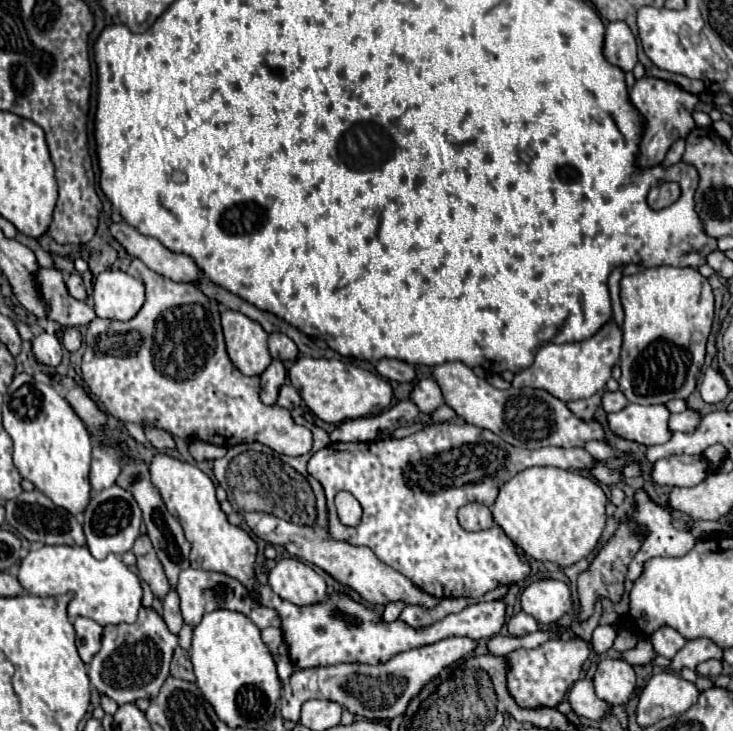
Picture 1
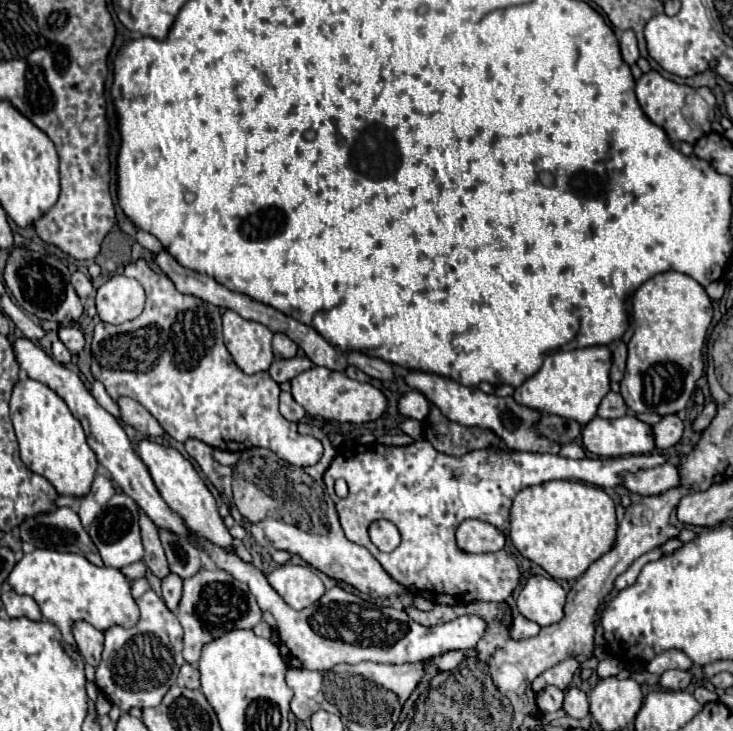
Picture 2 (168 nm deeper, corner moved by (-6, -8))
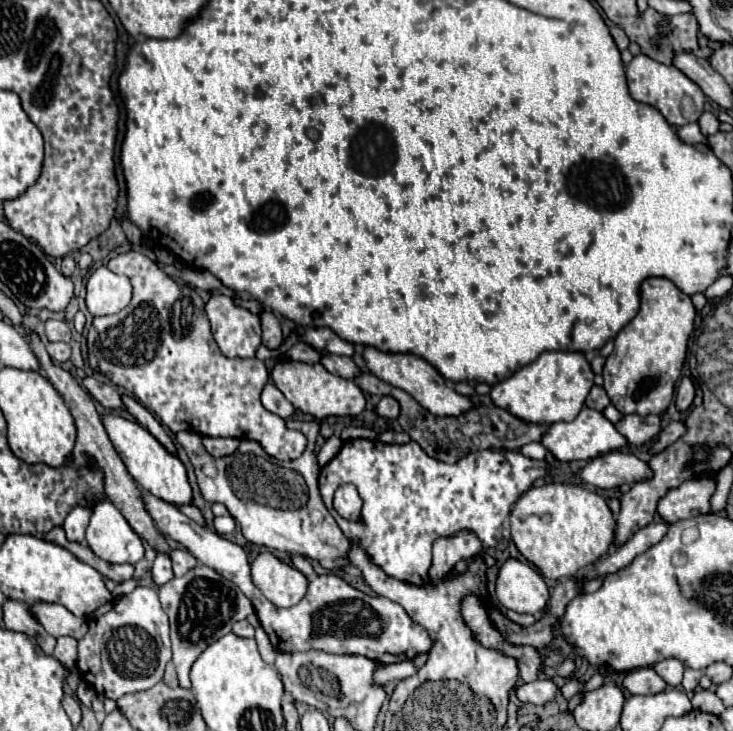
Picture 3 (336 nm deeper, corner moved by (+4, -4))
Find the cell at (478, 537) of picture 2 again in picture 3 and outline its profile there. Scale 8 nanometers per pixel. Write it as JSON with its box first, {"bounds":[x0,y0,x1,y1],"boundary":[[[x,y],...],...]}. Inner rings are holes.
{"bounds":[429,531,481,583],"boundary":[[[461,531],[455,537],[437,539],[433,543],[433,565],[429,569],[429,579],[433,583],[439,583],[451,573],[455,563],[459,563],[461,559],[475,557],[481,549],[481,541],[469,531]]]}

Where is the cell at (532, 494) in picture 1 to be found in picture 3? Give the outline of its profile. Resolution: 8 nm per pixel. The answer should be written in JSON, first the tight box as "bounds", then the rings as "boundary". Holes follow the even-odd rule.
{"bounds":[511,483,615,577],"boundary":[[[547,483],[531,487],[511,511],[511,539],[519,553],[533,563],[543,577],[575,577],[579,569],[609,553],[615,541],[615,519],[605,499],[581,485]]]}

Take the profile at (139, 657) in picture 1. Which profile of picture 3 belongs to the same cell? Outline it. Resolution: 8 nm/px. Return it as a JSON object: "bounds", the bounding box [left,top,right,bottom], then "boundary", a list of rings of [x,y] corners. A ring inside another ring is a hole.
{"bounds":[77,587,171,699],"boundary":[[[137,587],[131,595],[113,599],[101,605],[93,615],[87,617],[89,631],[79,641],[79,659],[77,669],[85,683],[89,683],[101,697],[119,699],[125,693],[145,691],[163,679],[165,665],[171,661],[171,641],[169,641],[169,623],[167,615],[159,603],[155,587]]]}

